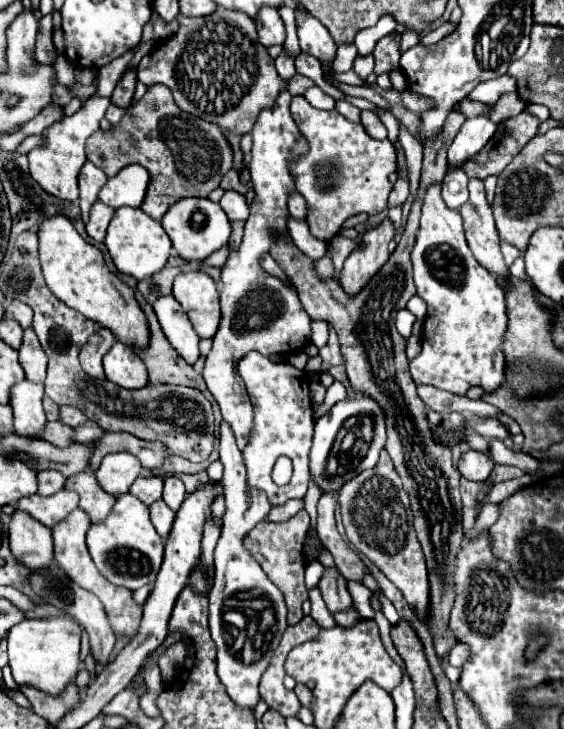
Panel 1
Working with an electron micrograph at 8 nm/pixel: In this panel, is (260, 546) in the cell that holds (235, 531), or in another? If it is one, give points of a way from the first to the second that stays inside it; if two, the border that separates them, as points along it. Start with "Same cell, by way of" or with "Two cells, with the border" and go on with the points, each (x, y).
Two cells, with the border (266, 520), (257, 523), (257, 526), (253, 527), (245, 535), (243, 545), (255, 558), (261, 569), (271, 578), (271, 581), (281, 589), (284, 596)

